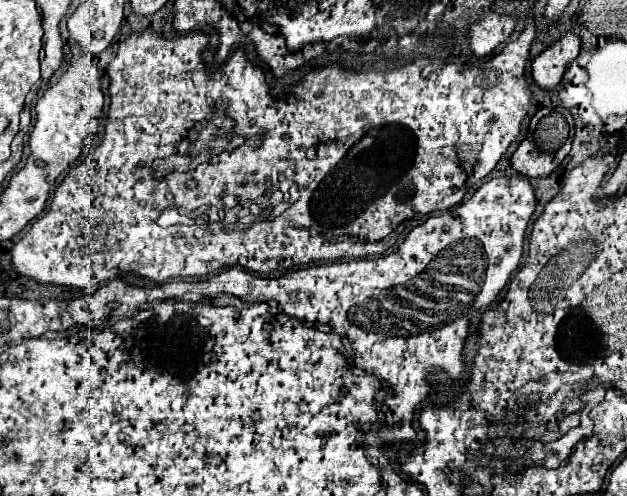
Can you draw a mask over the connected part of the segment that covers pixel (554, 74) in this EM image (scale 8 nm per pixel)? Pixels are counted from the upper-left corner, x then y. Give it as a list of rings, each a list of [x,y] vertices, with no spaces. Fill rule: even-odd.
[[[574,33],[562,35],[556,43],[552,43],[548,49],[544,49],[534,61],[532,61],[532,75],[540,89],[554,89],[562,75],[580,53],[580,37]]]

